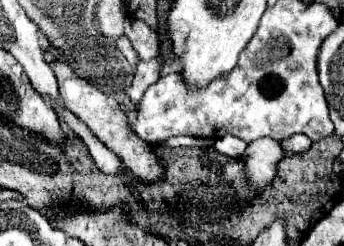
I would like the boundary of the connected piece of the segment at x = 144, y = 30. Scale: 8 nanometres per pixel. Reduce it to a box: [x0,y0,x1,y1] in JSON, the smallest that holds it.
[124,18,158,60]

